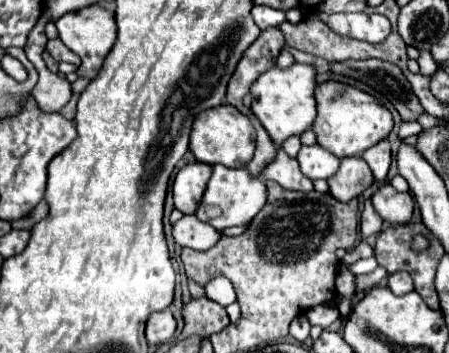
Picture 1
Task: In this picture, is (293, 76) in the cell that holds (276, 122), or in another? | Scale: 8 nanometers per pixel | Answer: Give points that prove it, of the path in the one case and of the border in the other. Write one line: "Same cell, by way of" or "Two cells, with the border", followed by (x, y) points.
Same cell, by way of (291, 93)

